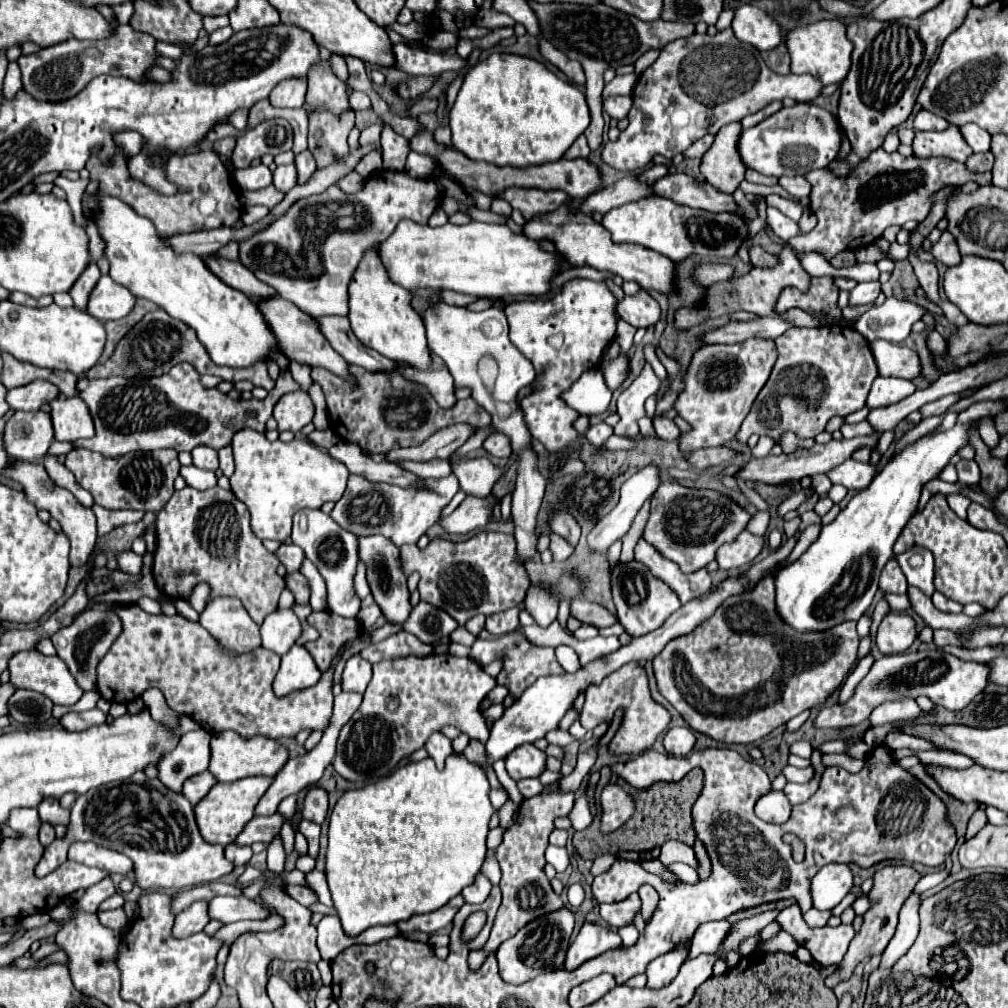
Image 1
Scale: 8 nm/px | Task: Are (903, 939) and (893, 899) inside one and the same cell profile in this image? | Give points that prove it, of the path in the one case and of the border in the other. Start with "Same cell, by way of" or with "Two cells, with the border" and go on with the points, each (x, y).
Two cells, with the border (882, 955), (896, 933), (900, 910), (908, 896), (914, 891)

